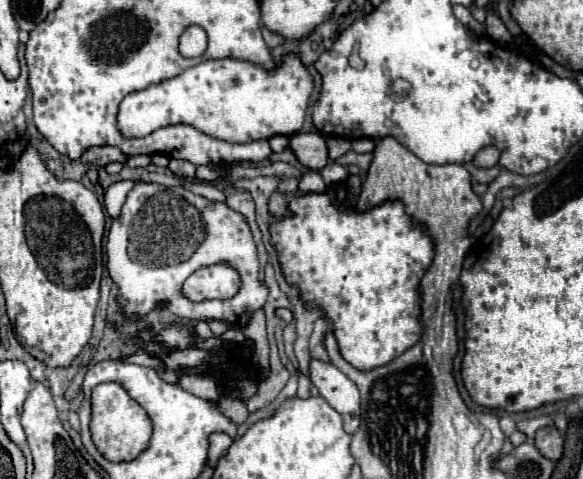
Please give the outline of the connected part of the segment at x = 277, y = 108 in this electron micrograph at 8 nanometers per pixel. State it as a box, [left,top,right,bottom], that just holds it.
[118,56,312,144]

